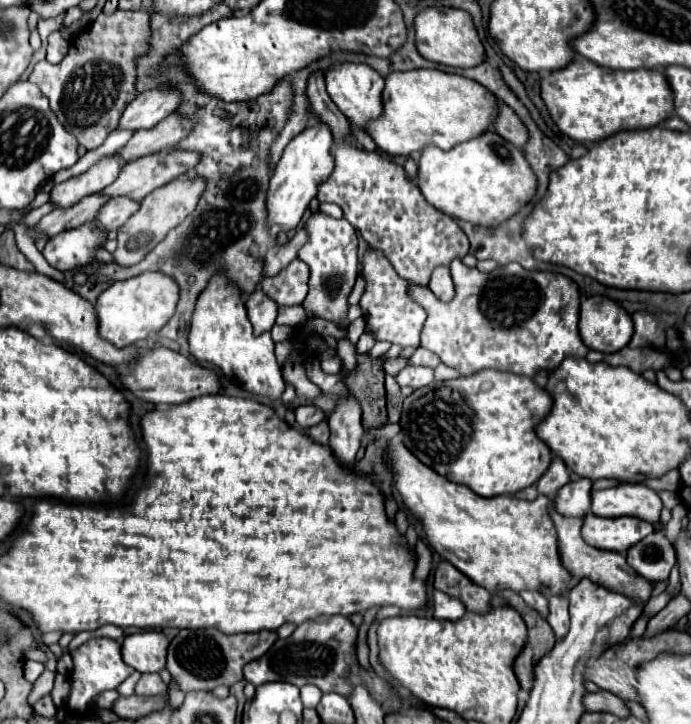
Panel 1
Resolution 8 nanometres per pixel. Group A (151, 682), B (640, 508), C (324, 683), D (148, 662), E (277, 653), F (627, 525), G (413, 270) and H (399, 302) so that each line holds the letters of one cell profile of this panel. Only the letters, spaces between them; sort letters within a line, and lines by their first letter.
A
B
C E
D
F
G
H

